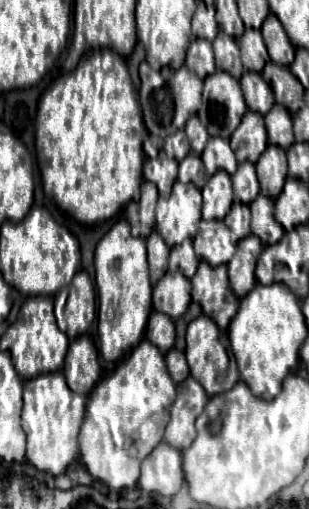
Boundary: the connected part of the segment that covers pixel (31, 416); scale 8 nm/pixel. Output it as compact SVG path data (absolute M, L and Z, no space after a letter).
M62 372L38 374L24 384L22 428L26 432L26 458L28 463L54 476L65 472L78 456L78 434L85 414L86 399L66 386Z

